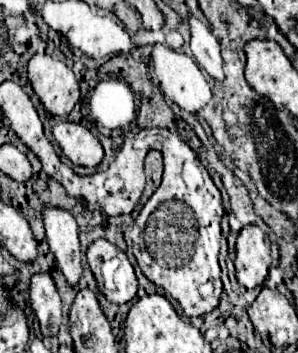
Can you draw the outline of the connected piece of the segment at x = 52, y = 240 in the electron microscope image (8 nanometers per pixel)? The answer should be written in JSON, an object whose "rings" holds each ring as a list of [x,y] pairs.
{"rings":[[[50,205],[44,209],[44,225],[50,251],[54,253],[56,263],[62,269],[68,285],[74,287],[82,275],[78,225],[68,211]]]}

